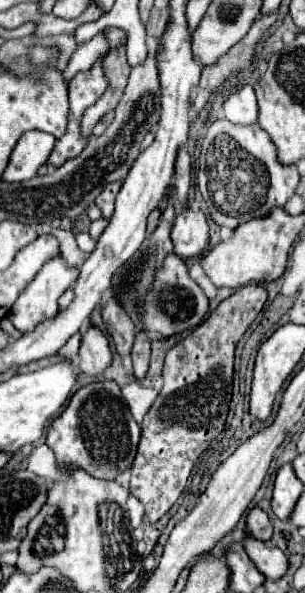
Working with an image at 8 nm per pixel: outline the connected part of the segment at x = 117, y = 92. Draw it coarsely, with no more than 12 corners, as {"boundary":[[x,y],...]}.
{"boundary":[[124,46],[104,58],[106,94],[84,112],[82,134],[122,98],[130,76]]}

